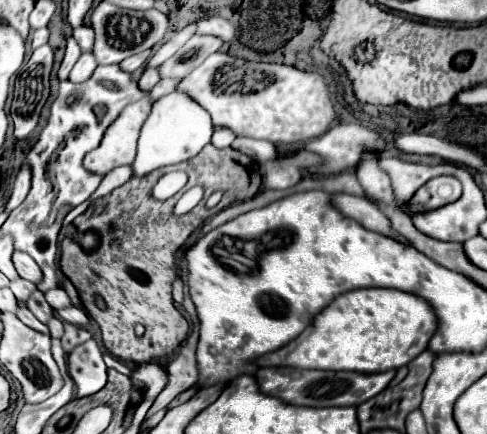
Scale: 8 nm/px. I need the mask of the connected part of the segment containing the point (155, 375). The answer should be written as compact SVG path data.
M150 362L138 364L132 370L132 382L136 384L136 388L142 390L144 396L150 396L150 398L156 398L168 384L168 380L164 380L164 374L160 372L160 366Z

